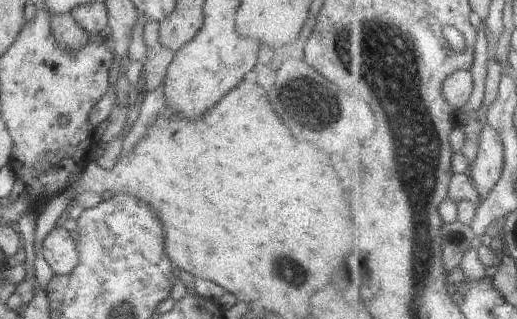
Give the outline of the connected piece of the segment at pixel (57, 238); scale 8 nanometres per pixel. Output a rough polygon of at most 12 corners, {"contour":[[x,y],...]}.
{"contour":[[55,227],[42,243],[54,274],[79,262],[74,234]]}

